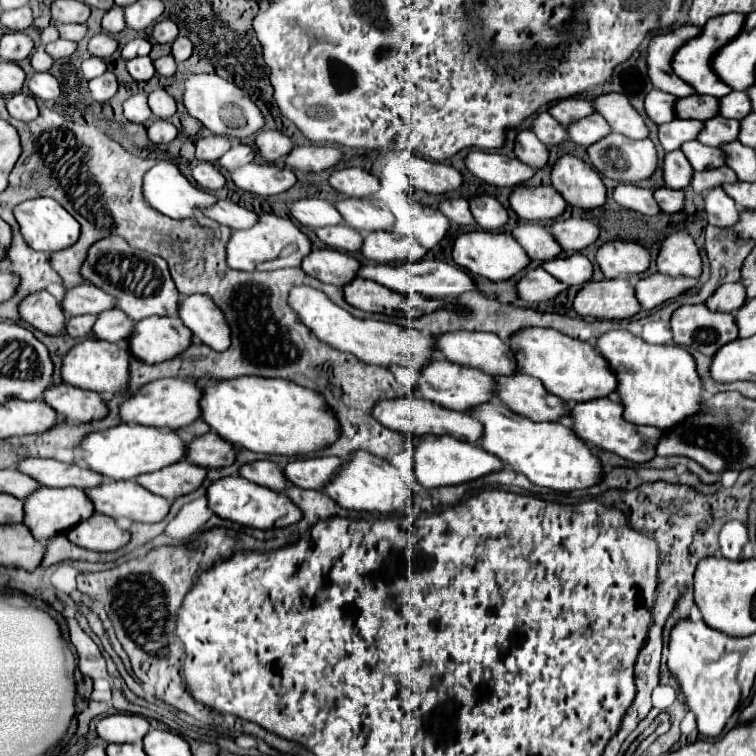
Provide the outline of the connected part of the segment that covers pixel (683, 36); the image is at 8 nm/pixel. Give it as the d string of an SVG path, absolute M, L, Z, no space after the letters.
M680 26L668 34L652 38L648 48L648 76L658 90L670 92L678 98L696 94L696 90L692 90L692 86L688 86L672 70L672 54L676 54L688 38L696 38L696 34L700 34L698 26Z

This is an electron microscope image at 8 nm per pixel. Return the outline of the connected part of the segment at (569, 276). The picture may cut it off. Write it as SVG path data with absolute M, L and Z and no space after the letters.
M570 254L570 256L562 256L562 258L554 258L550 262L544 262L542 268L546 272L550 272L554 278L558 278L564 284L578 284L584 286L586 282L590 282L594 266L592 262L584 256L584 254Z

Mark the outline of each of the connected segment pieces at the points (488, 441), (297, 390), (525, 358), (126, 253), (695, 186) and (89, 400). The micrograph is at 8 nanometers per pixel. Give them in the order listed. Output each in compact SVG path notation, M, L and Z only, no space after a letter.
M500 400L478 406L476 410L472 410L472 416L484 424L484 436L480 440L480 446L484 450L488 450L490 454L496 454L516 474L524 474L536 486L544 486L544 488L558 490L558 492L574 492L574 490L586 490L586 488L598 484L604 476L600 458L596 458L590 452L588 444L584 440L576 438L576 434L572 434L572 428L562 422L532 422L532 420L508 410L508 406L504 406L504 402L500 402Z
M240 376L228 382L200 380L204 396L200 400L202 418L214 432L236 448L262 454L300 456L324 450L340 436L336 416L328 410L324 396L292 380Z
M524 328L510 340L512 352L518 360L520 372L540 378L544 388L562 400L576 404L588 398L608 398L616 394L616 376L610 372L608 362L590 342L570 338L550 328Z
M108 236L98 240L82 264L82 276L90 284L106 290L118 298L118 308L124 310L134 322L148 316L176 316L178 314L178 290L170 278L168 264L160 256L152 256L144 250L136 250L120 236Z
M728 166L706 170L706 172L696 172L692 178L692 190L698 194L706 194L708 190L716 186L724 186L724 182L738 182L736 174Z
M70 384L50 386L44 392L44 402L62 414L66 422L94 422L108 416L108 406L98 392L80 390Z

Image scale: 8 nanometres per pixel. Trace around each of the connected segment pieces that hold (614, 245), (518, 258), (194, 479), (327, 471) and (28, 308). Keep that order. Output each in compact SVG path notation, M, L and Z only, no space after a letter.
M608 242L598 250L596 260L608 280L628 278L650 268L648 250L636 242Z
M484 230L466 232L456 238L452 256L458 266L466 268L468 272L472 272L476 276L494 280L494 282L514 278L518 272L522 272L530 264L530 258L528 258L528 254L524 254L524 248L508 232L484 232Z
M182 460L164 470L142 474L142 476L138 476L138 482L152 494L164 496L168 500L176 500L184 494L198 490L202 486L202 482L206 480L206 474L208 474L206 468L196 466L194 462Z
M328 456L328 458L302 458L296 462L290 462L284 466L286 478L300 488L312 488L312 490L324 490L324 482L340 470L342 458Z
M46 290L28 296L20 304L20 314L28 324L32 324L36 330L42 330L48 336L64 332L64 310L58 304L58 300Z

